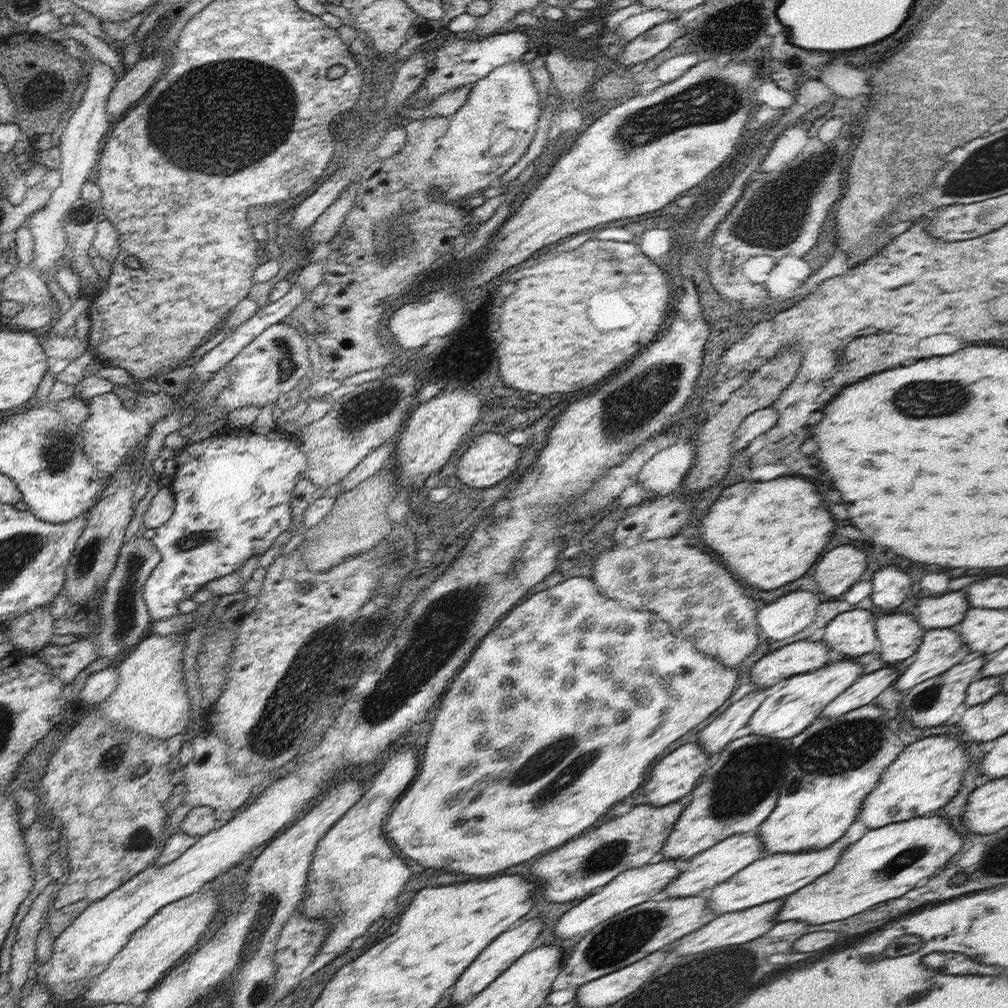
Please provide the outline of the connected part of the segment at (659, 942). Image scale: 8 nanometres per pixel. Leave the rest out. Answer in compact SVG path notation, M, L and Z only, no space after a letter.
M706 894L688 896L688 898L653 898L638 904L638 907L628 908L625 912L602 921L590 929L576 944L574 952L561 968L551 990L566 990L571 986L580 986L616 972L638 962L646 955L665 948L672 941L702 928L718 915L706 906L707 899Z

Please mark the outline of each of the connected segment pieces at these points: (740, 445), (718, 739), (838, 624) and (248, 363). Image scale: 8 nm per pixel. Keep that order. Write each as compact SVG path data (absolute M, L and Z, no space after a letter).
M772 406L750 414L738 428L732 441L733 454L745 449L760 434L768 433L777 423L778 412Z
M755 688L718 715L702 732L698 744L709 754L718 754L735 739L735 734L748 724L752 714L768 697L766 688Z
M862 608L843 612L826 625L821 640L840 658L875 652L878 648L875 620L870 611Z
M277 322L247 344L228 364L228 386L218 396L218 403L226 414L244 407L258 405L264 408L285 393L291 393L306 374L313 368L308 357L305 334L290 322Z

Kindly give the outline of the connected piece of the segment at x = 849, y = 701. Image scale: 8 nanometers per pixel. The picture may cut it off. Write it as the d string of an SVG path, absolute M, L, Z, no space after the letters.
M893 665L883 666L869 674L863 674L848 691L837 696L824 710L821 710L819 717L837 717L847 712L856 710L861 706L868 705L872 700L888 689L899 677L898 671Z

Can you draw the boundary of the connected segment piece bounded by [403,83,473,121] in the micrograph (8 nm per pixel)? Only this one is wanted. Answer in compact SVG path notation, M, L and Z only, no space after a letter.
M468 83L454 90L448 90L431 101L431 104L426 104L422 108L403 110L403 115L407 120L412 121L424 117L450 118L468 100L472 87L473 83Z

